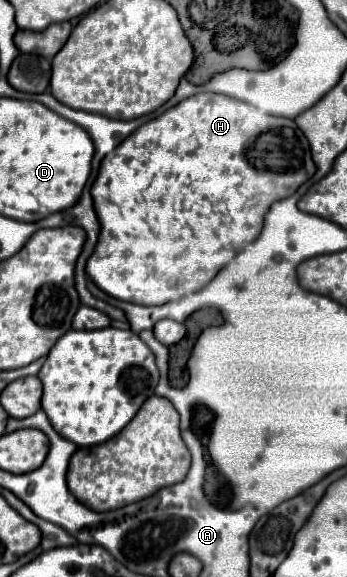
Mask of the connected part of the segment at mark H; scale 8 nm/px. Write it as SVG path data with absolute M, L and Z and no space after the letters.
M198 93L194 97L188 97L182 103L178 103L176 107L162 113L160 117L144 123L128 139L124 139L124 143L120 143L120 147L116 147L116 151L112 151L110 155L106 155L102 159L100 173L92 185L94 207L96 207L102 231L100 231L96 249L86 263L86 273L92 277L92 281L104 293L108 293L116 299L122 299L122 301L136 303L136 305L164 305L168 301L176 301L180 297L196 293L206 283L210 283L216 277L216 273L222 267L226 267L248 243L252 243L260 235L262 221L264 221L264 215L268 213L270 205L274 201L288 197L288 195L294 195L296 189L302 183L306 183L314 173L316 173L316 165L310 157L310 145L308 145L304 133L298 129L298 125L292 119L266 115L244 101L238 101L238 99L232 99L226 95L218 95L218 93Z

